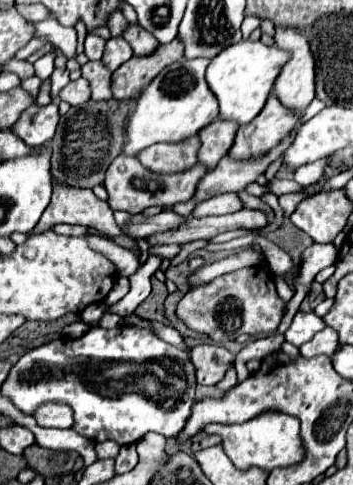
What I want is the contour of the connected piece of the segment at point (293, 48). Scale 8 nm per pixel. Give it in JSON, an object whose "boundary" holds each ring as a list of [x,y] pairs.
{"boundary":[[[276,26],[274,42],[280,48],[290,50],[292,58],[278,76],[272,94],[276,94],[284,106],[304,112],[314,100],[316,86],[316,62],[308,38],[298,28]]]}

